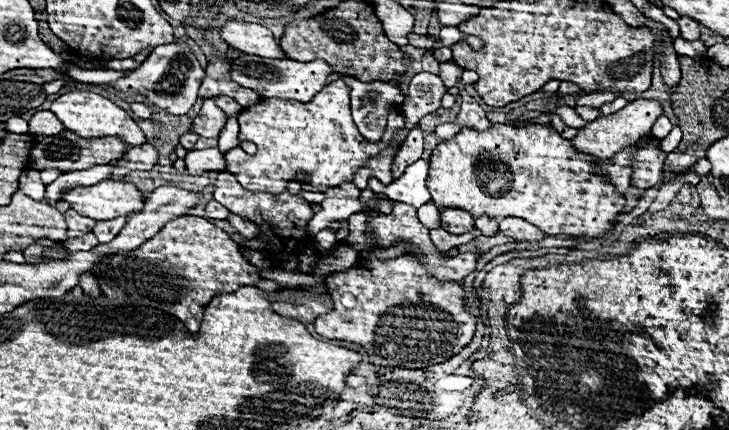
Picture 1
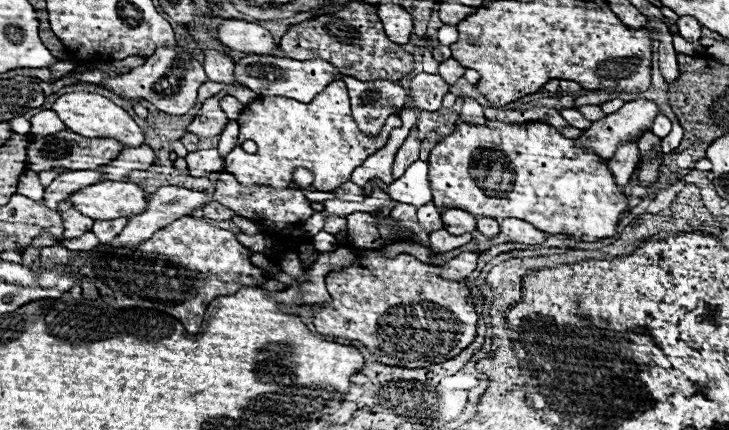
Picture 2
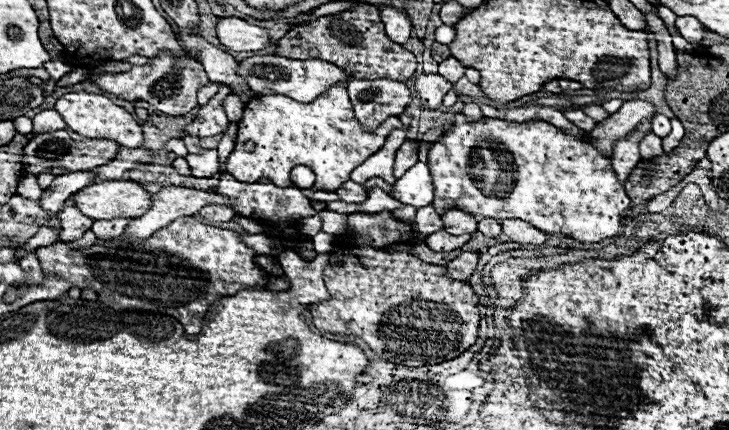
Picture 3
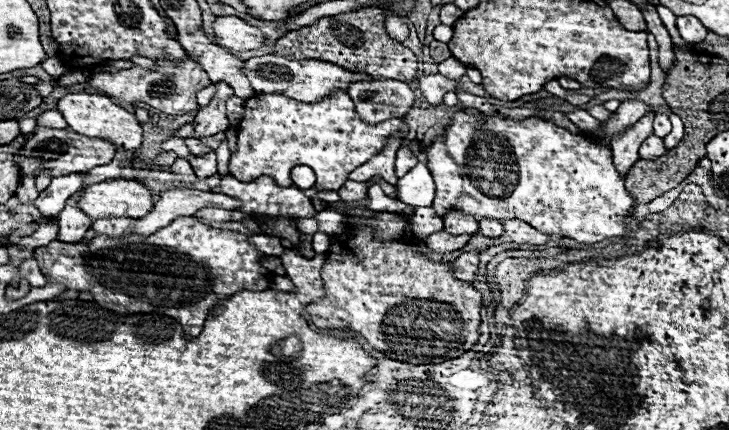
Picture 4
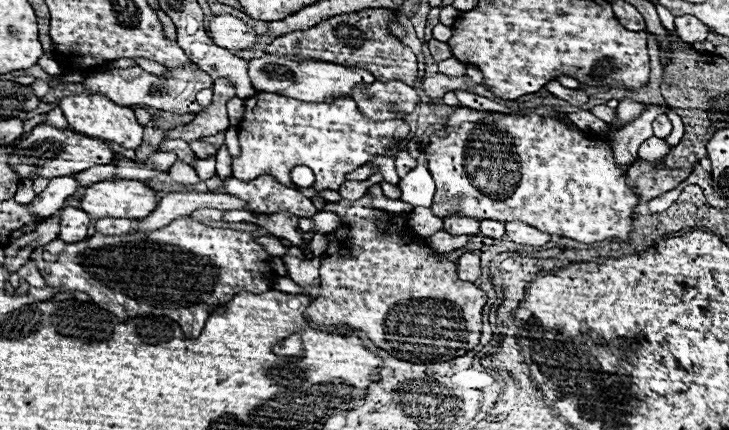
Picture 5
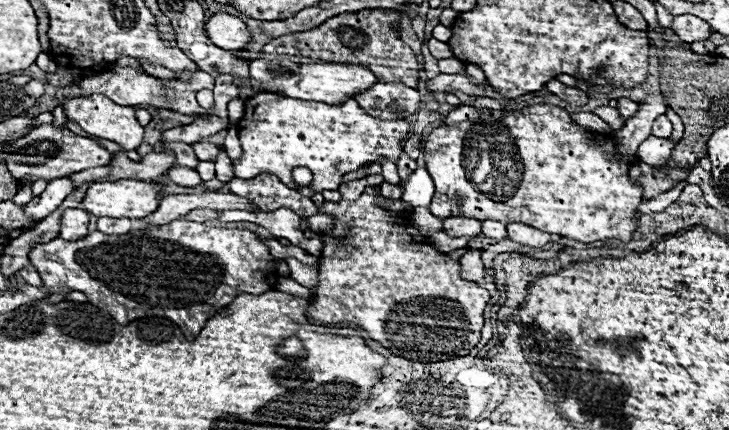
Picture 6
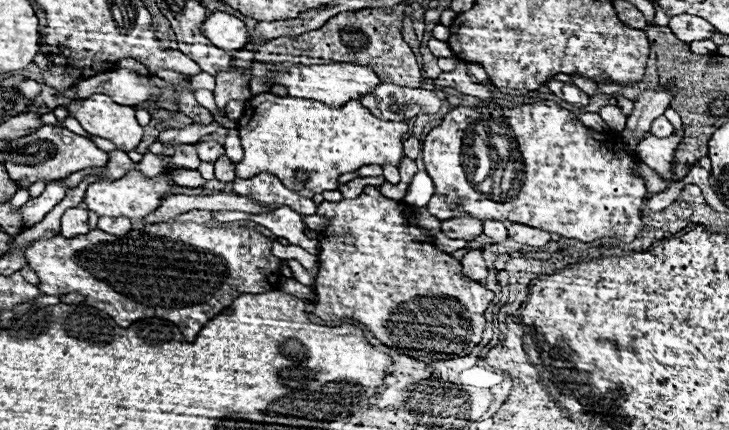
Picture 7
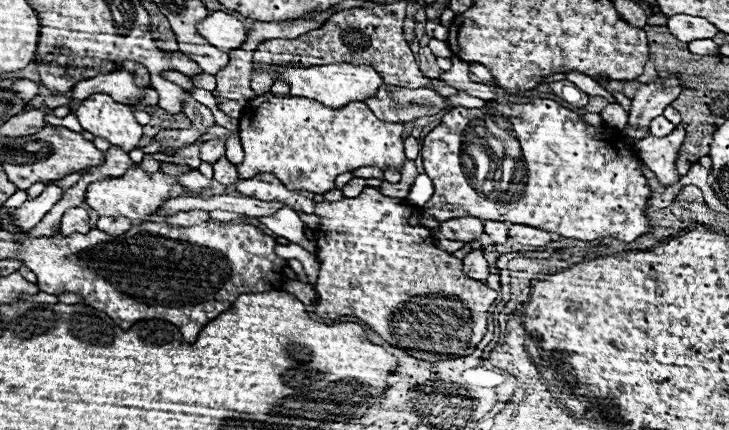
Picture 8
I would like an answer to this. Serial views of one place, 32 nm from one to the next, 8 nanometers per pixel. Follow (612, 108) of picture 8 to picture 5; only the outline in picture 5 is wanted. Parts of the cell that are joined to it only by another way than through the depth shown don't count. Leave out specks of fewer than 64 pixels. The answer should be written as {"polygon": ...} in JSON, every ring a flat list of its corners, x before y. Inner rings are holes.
{"polygon":[[596,106,594,110,590,110,594,116,598,116,600,120,604,120,606,124,612,124,614,120,616,120,616,112,612,110,612,108,608,108,608,106]]}

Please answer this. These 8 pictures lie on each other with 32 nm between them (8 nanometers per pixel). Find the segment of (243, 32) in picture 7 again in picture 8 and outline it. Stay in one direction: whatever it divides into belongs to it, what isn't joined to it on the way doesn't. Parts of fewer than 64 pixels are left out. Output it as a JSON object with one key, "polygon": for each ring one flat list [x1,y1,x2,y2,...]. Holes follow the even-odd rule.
{"polygon":[[212,12,204,20,196,24,202,38,208,40,208,44,216,46,222,52,240,48,246,40,246,28,240,20,226,12]]}

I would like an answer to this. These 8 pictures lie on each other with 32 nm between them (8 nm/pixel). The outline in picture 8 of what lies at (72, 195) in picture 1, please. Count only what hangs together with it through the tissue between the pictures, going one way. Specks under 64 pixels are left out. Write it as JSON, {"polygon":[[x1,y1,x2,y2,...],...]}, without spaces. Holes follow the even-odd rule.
{"polygon":[[132,166,120,178,104,178,92,182,86,192,86,204,94,208,100,216,120,214,130,220,146,220,146,216,154,214,164,204,164,200,178,196,186,196,186,188,178,184,178,178,168,176,164,172,146,172,140,166]]}

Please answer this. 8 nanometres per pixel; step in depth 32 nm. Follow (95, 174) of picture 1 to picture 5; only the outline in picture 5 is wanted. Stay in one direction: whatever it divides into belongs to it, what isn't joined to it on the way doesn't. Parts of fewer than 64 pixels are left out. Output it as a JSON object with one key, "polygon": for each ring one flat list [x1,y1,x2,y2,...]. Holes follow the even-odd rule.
{"polygon":[[74,176,52,178,46,190,38,194,28,204,28,208,36,218,48,218,48,214,54,214,56,210,60,210,60,206,64,204,64,198,68,198,68,194,74,194,76,190,78,190,78,182,74,180]]}

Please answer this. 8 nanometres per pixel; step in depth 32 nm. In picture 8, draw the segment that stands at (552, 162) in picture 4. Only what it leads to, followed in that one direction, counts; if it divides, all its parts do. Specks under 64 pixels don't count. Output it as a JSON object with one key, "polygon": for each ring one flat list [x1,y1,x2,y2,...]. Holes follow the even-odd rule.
{"polygon":[[536,98,534,102,528,102,528,104,486,102,486,106,482,106,482,108,462,108,462,106,450,108,442,116,440,124,426,134,422,144,421,156,426,176,434,182,434,194,426,202,424,210,430,216,434,216,438,222,446,222,446,220,452,220,452,218,464,218,464,216,472,216,472,218,480,218,480,220,496,218,498,222,512,222,512,224,534,226,534,228,558,234,562,238,592,242,592,240,598,240,598,238,606,236,606,238,618,238,618,240,622,240,626,244,634,242,636,238,640,238,642,234,648,234,652,230,652,224,650,224,648,214,646,214,646,204,650,200,652,190,648,186,646,176,642,174,644,164,638,158,638,152,632,148,632,142,616,128,610,128,610,126,596,128,596,126,586,124,580,114,576,114,576,112,572,112,572,110,568,110,568,108,564,108,558,102,548,100,548,98]]}

